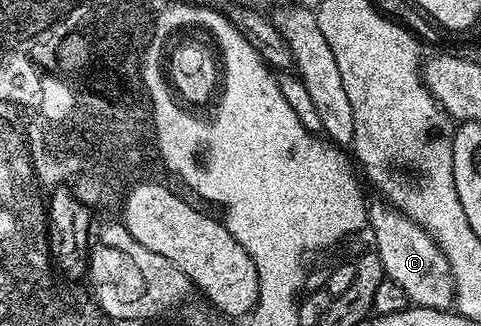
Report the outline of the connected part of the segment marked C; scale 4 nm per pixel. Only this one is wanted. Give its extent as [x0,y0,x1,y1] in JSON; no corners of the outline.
[367,202,456,308]

